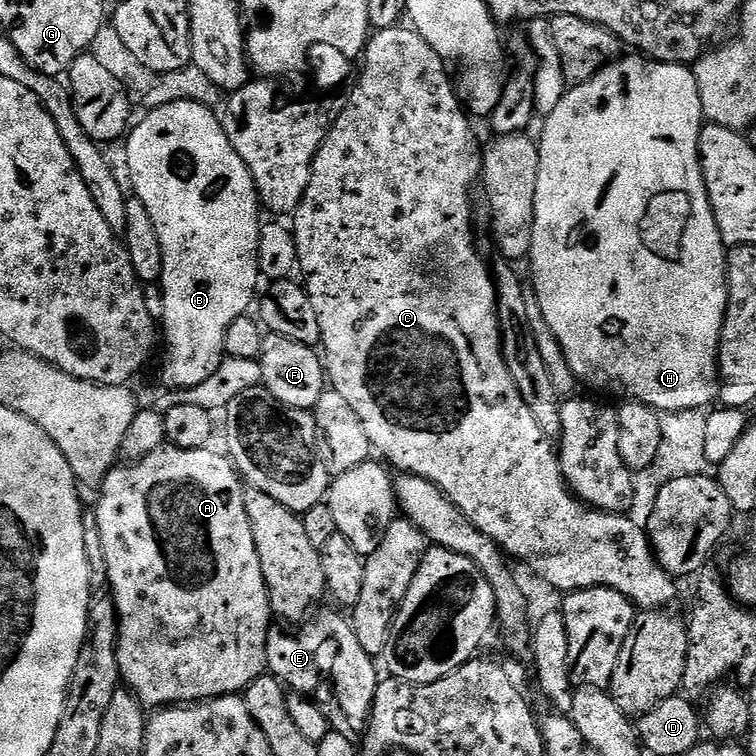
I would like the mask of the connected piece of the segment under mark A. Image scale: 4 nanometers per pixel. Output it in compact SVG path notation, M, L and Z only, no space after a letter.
M165 446L154 450L154 454L150 454L146 458L129 463L128 468L117 466L112 469L112 472L104 479L104 485L98 489L100 496L94 505L96 513L96 521L98 522L98 534L102 534L102 554L106 554L106 570L108 571L108 585L110 589L110 599L116 606L116 617L120 623L120 633L118 634L118 650L116 657L118 658L118 666L120 667L120 679L130 689L133 696L144 705L148 710L159 710L169 706L183 706L186 704L194 704L201 700L213 700L219 696L234 696L243 693L245 688L256 681L260 676L265 675L267 669L267 638L269 629L273 627L274 613L270 602L268 601L268 591L266 590L266 582L262 578L262 562L258 562L258 546L254 546L254 530L250 530L250 517L246 514L246 498L244 497L245 481L242 479L239 472L236 470L236 465L232 463L227 455L212 452L211 447L207 448L173 448Z

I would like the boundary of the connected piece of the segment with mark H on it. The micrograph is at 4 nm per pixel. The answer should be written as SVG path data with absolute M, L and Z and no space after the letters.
M628 54L623 58L617 58L611 64L607 64L604 69L596 73L594 78L590 78L585 84L578 84L569 87L564 93L562 102L547 116L545 130L539 141L540 161L538 162L538 190L534 194L534 238L532 239L532 250L530 261L532 260L532 284L536 287L534 299L542 310L542 318L546 326L554 334L554 338L560 343L560 348L564 351L566 362L570 370L576 375L577 381L581 385L589 384L592 388L609 388L616 396L624 396L625 401L637 400L640 404L646 404L655 408L661 414L675 414L677 412L696 412L704 408L708 410L717 403L720 395L720 331L722 322L726 314L728 305L728 279L726 278L726 266L728 257L726 246L722 242L722 234L718 234L718 222L714 222L714 210L710 206L710 198L706 190L704 175L700 169L700 155L698 154L698 138L700 129L704 127L704 111L702 110L702 98L698 94L698 82L696 81L695 71L687 64L667 64L661 60L645 58L640 54Z

